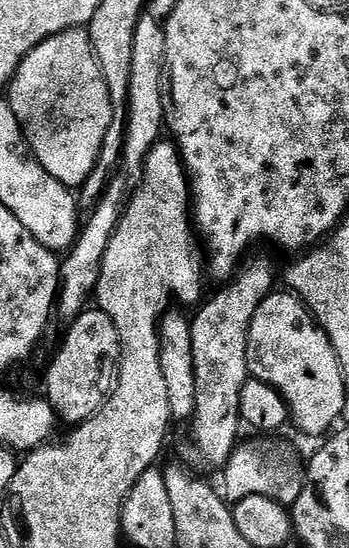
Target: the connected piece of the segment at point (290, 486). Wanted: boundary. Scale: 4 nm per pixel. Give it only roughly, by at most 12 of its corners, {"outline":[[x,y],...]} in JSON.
{"outline":[[263,435],[237,443],[224,498],[293,507],[306,483],[296,449]]}

